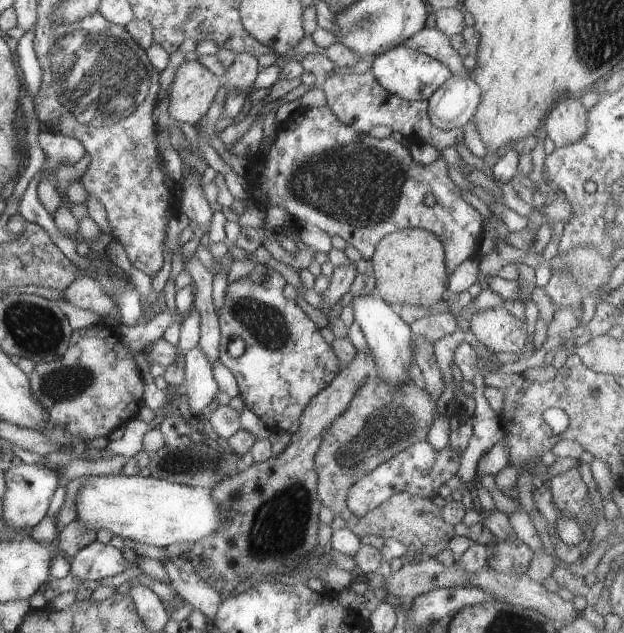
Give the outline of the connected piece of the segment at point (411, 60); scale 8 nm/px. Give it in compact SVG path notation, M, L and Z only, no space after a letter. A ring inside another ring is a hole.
M405 45L393 47L393 49L377 55L372 64L369 72L375 75L375 79L381 87L388 93L399 95L402 99L409 101L428 101L429 97L453 75L444 63L440 63L437 59L425 55L425 53L413 51Z

